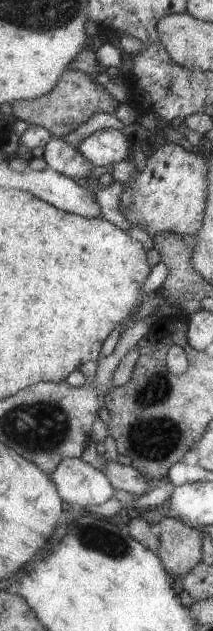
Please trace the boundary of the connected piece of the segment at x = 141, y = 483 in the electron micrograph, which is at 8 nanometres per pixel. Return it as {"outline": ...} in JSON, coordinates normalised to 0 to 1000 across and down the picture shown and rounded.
{"outline":[[[484,727],[502,732],[493,743],[479,746],[507,756],[507,761],[526,765],[526,770],[540,775],[592,777],[610,783],[634,783],[648,788],[667,788],[695,775],[695,761],[681,754],[643,743],[629,737],[568,737],[563,734],[531,734]]]}

